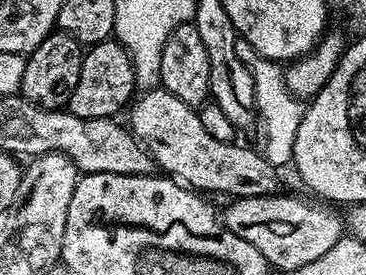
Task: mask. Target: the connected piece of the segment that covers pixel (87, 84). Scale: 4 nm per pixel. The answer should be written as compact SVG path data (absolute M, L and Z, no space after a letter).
M117 39L100 41L98 45L88 46L84 50L79 67L79 83L75 83L75 91L71 91L67 109L79 119L116 118L117 112L121 108L124 110L134 100L136 89L133 58L125 50L124 44Z

